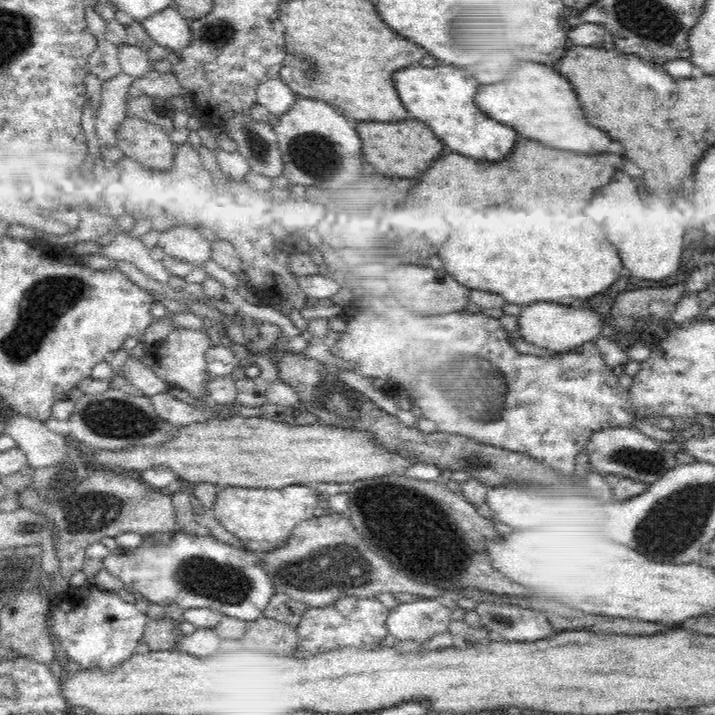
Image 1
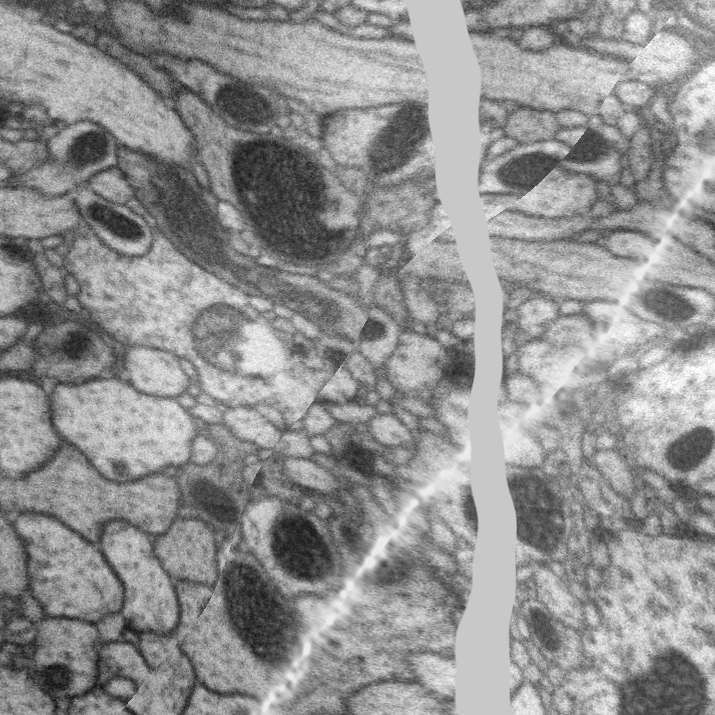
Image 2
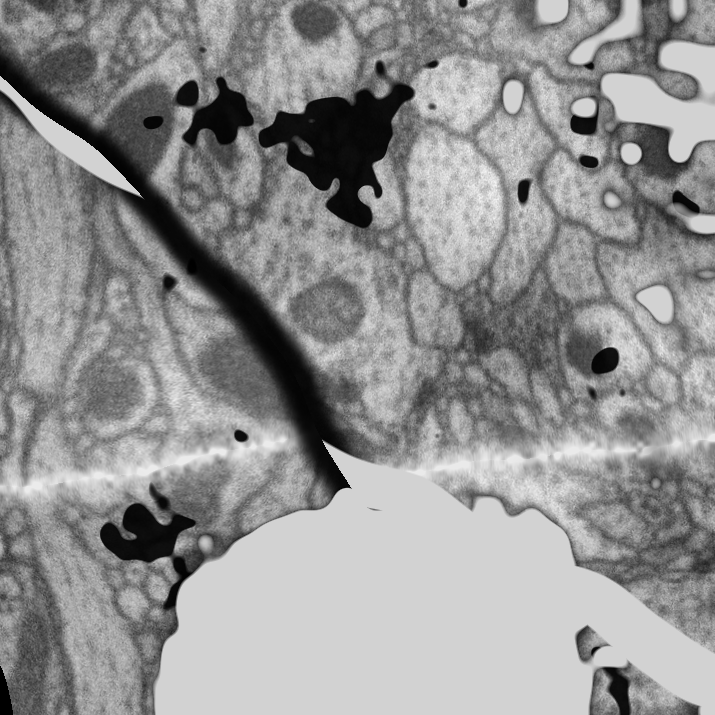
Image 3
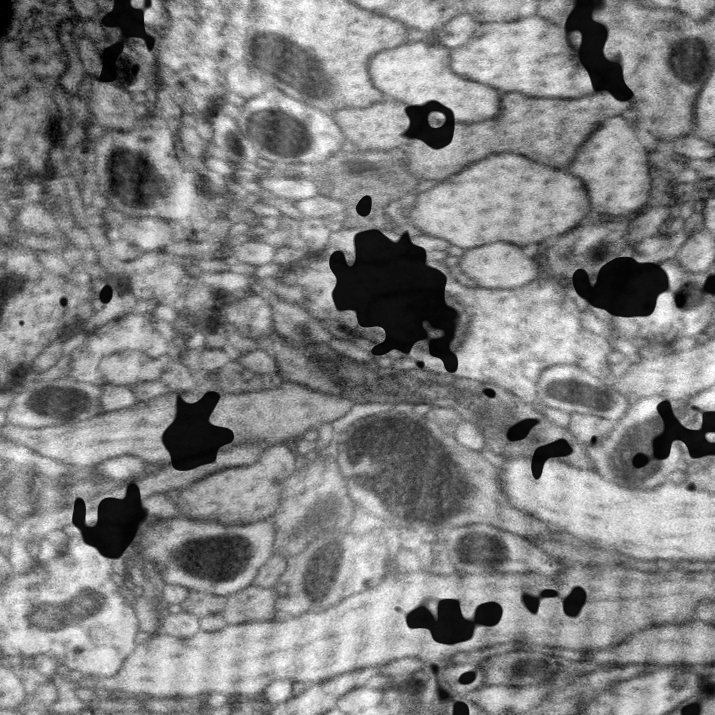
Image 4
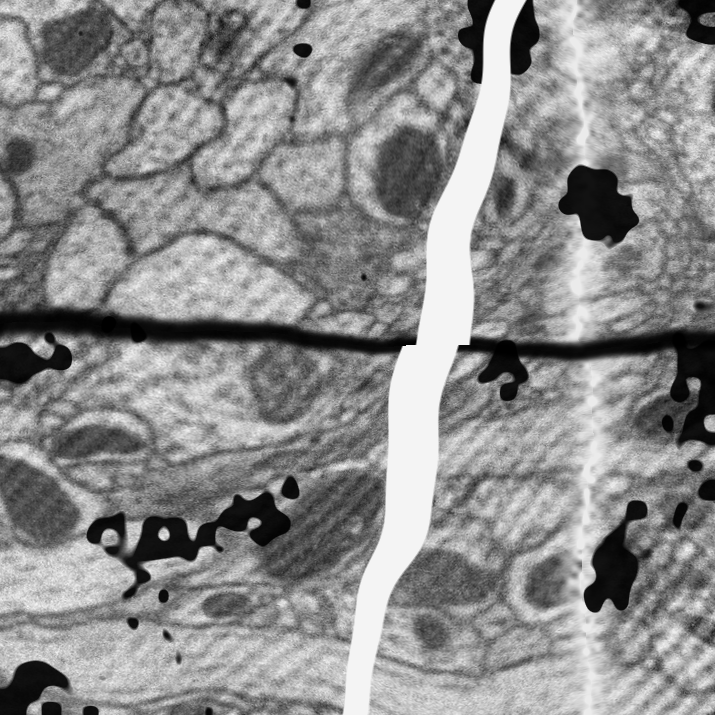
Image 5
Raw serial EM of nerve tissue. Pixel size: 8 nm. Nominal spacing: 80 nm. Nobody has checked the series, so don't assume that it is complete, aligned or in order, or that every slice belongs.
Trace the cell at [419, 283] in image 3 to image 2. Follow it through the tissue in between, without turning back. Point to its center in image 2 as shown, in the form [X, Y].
[245, 423]

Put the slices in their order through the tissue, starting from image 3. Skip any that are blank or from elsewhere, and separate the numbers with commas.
3, 1, 5, 4, 2

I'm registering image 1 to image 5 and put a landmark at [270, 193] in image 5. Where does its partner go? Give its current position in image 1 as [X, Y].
[442, 166]

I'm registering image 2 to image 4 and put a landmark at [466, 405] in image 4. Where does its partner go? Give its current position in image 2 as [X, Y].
[217, 249]

